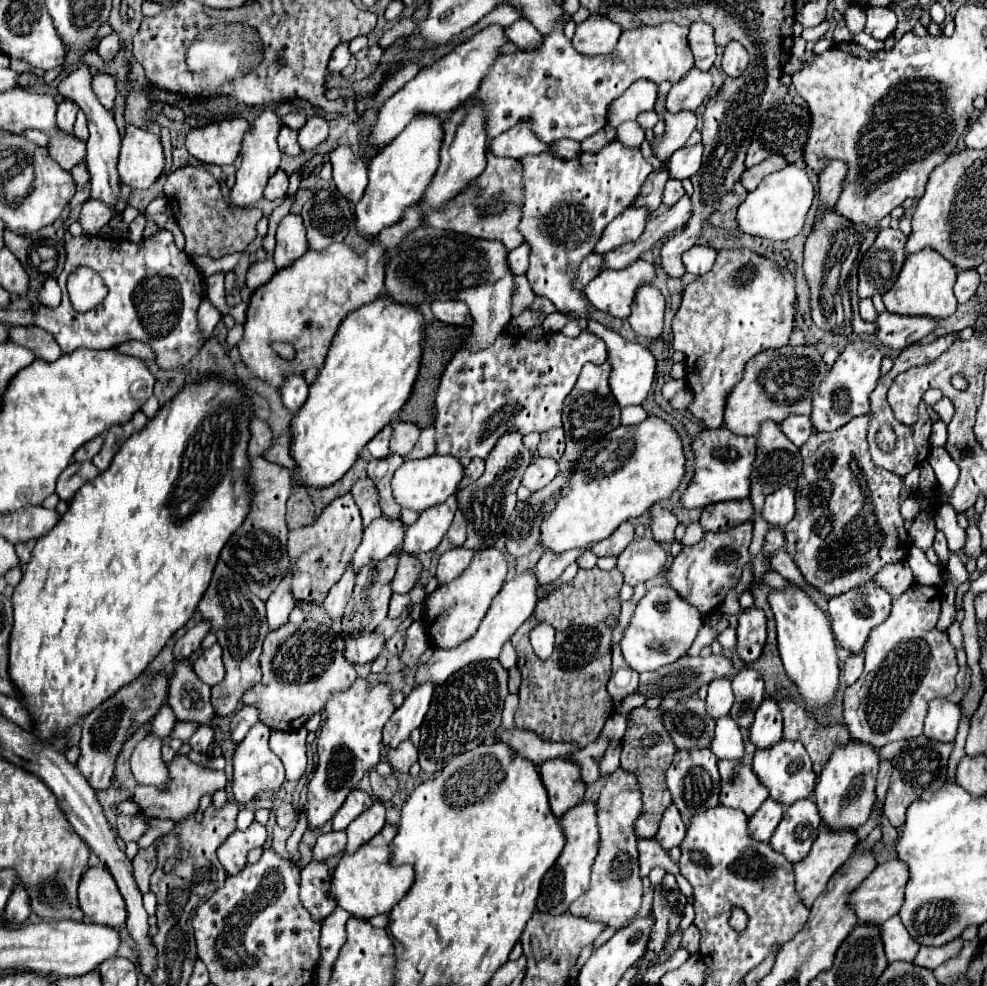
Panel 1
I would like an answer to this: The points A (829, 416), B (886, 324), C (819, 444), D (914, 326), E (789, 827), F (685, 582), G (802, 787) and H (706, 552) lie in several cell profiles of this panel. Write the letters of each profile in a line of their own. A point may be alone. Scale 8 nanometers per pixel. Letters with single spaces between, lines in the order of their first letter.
A
B D
C
E
F H
G

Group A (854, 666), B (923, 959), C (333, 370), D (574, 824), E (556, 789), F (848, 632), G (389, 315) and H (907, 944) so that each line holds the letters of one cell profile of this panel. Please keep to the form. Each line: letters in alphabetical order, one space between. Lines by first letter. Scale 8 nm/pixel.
A
B
C G
D
E
F
H

